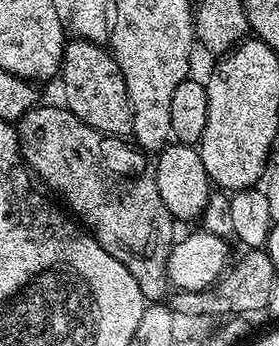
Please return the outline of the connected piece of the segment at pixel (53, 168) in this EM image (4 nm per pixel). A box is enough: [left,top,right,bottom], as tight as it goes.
[16,104,177,299]

